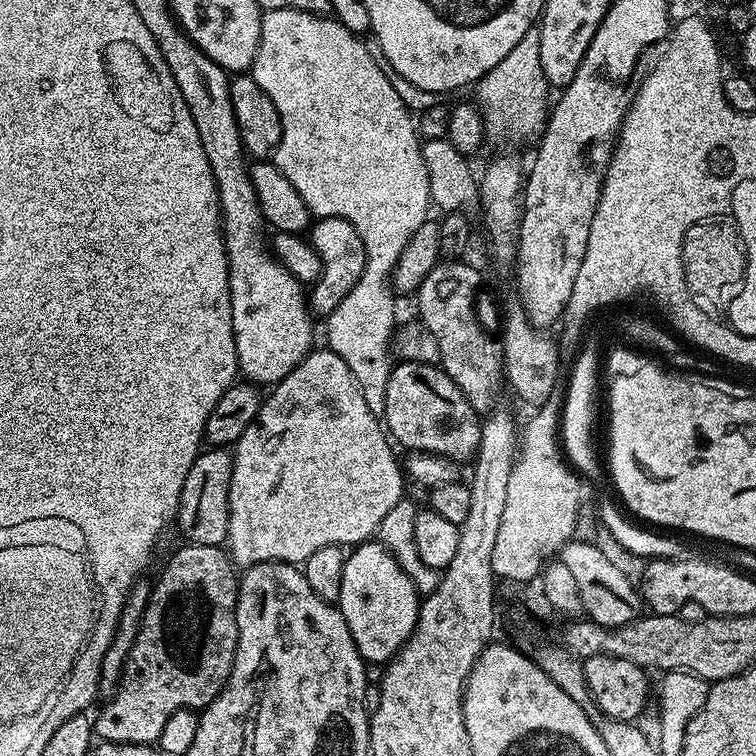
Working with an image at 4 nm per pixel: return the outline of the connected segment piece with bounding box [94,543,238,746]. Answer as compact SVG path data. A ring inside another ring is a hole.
M185 543L183 547L169 558L160 581L153 586L148 596L148 605L144 608L136 641L124 660L124 673L120 676L116 693L105 702L104 709L94 716L94 732L101 741L110 744L155 745L170 714L183 708L207 708L230 678L238 646L237 569L223 547L190 543Z

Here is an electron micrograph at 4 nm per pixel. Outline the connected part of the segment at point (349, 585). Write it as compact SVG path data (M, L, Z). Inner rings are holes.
M381 543L358 544L345 555L338 607L340 613L346 618L346 626L350 626L350 634L354 638L360 656L369 665L387 665L388 661L403 648L405 642L412 636L414 626L418 622L421 599L421 595L416 592L415 583Z

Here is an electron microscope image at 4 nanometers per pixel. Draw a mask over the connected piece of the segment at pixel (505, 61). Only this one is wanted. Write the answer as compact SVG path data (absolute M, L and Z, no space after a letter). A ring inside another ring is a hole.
M533 33L522 34L522 42L518 42L518 46L514 46L514 50L494 66L494 70L476 81L474 91L474 100L484 117L484 130L489 141L539 137L545 131L550 115L550 85L542 74L542 62Z

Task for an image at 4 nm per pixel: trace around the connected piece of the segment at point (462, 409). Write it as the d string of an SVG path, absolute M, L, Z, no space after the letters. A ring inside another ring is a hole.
M400 362L393 367L386 382L382 420L391 439L409 453L428 453L451 462L471 461L480 446L481 417L443 368L435 364Z

